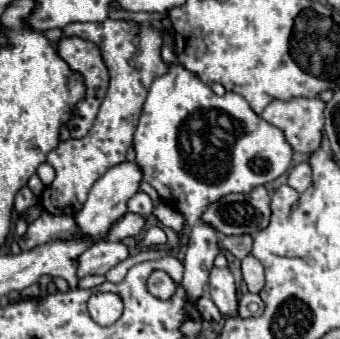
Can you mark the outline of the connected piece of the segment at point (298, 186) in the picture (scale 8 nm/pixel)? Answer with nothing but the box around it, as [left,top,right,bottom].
[286,163,312,193]

